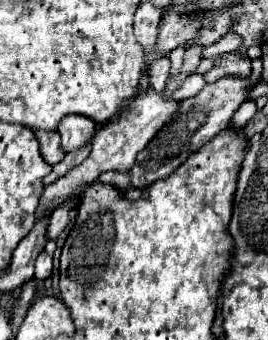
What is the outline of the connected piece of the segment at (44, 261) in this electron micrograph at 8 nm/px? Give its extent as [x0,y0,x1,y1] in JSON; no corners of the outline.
[36,252,52,280]

